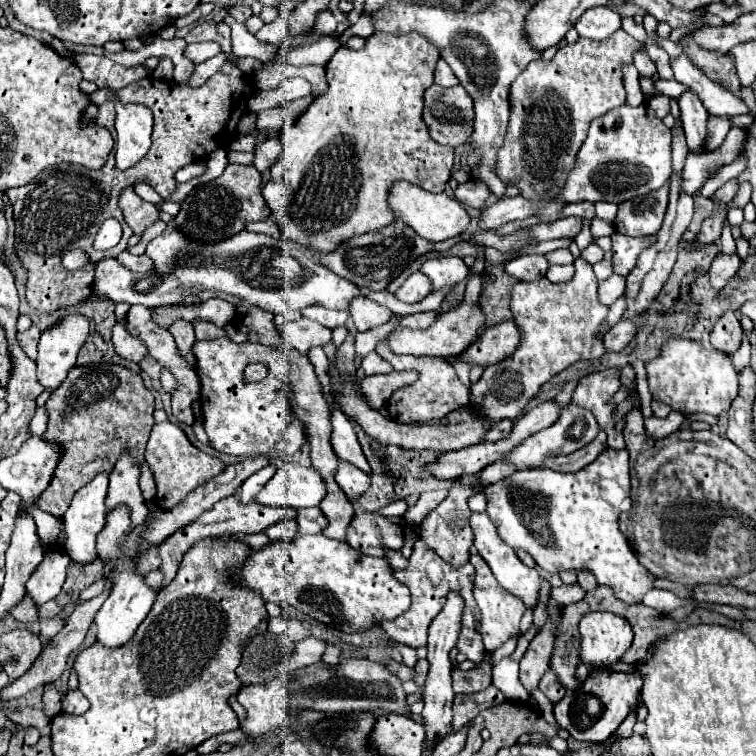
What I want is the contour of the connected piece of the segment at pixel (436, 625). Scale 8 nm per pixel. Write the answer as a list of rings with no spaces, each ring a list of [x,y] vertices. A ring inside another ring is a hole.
[[[451,593],[451,597],[447,597],[447,605],[443,607],[443,611],[431,621],[429,627],[429,645],[427,645],[427,661],[429,661],[429,675],[427,675],[427,683],[423,689],[423,701],[425,701],[425,709],[423,709],[423,725],[425,725],[425,733],[427,733],[427,743],[431,745],[431,741],[441,741],[445,735],[451,733],[451,703],[453,703],[453,689],[451,689],[451,661],[449,661],[449,651],[455,647],[455,641],[459,637],[459,617],[463,611],[463,601],[459,601],[457,593]]]

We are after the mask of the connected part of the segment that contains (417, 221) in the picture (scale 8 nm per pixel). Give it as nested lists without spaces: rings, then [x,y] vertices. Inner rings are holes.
[[[395,183],[391,193],[389,193],[389,203],[391,209],[395,211],[395,215],[403,221],[407,221],[407,225],[411,225],[423,239],[427,241],[447,241],[453,239],[461,233],[465,233],[465,229],[469,227],[471,217],[467,215],[467,211],[463,209],[463,205],[451,197],[447,197],[445,193],[429,193],[423,191],[411,183]]]

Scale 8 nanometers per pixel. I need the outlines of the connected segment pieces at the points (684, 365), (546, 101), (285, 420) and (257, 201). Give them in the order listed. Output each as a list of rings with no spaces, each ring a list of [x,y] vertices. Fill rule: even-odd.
[[[671,339],[663,345],[661,355],[647,363],[649,391],[655,401],[661,401],[675,411],[689,413],[709,413],[719,415],[729,411],[729,405],[739,393],[737,371],[727,353],[713,347],[703,347],[699,341],[691,339]]]
[[[623,29],[615,31],[611,39],[607,41],[587,41],[585,37],[579,37],[577,43],[557,49],[555,57],[551,61],[533,61],[519,73],[519,77],[511,85],[511,97],[515,97],[513,111],[509,117],[509,131],[507,141],[503,143],[503,149],[497,157],[497,173],[505,183],[515,181],[519,185],[521,195],[531,197],[531,201],[543,199],[545,206],[538,211],[537,216],[541,217],[543,223],[555,221],[560,218],[560,211],[565,206],[555,201],[555,193],[559,191],[559,185],[563,185],[567,173],[575,165],[577,151],[581,149],[591,119],[607,113],[609,109],[621,107],[625,103],[625,89],[621,79],[621,65],[633,61],[633,53],[637,49],[643,49],[639,41],[635,41],[631,35],[627,35]],[[549,93],[555,93],[555,99],[549,99]]]
[[[219,337],[213,341],[195,341],[191,353],[201,379],[199,399],[203,427],[211,447],[239,457],[273,453],[287,425],[295,419],[283,391],[291,371],[291,361],[283,351],[261,343],[233,343],[229,337]],[[251,363],[263,363],[267,367],[267,377],[257,383],[243,383],[245,367]]]
[[[229,165],[221,177],[197,185],[187,195],[175,217],[175,227],[191,241],[217,243],[243,231],[245,223],[265,219],[269,219],[269,207],[261,195],[261,173],[253,165]]]

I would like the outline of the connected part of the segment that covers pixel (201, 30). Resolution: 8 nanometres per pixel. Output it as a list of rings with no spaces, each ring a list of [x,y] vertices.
[[[203,21],[199,23],[197,27],[193,27],[187,37],[185,37],[187,43],[195,43],[195,41],[217,41],[223,51],[233,57],[231,53],[231,29],[229,25],[225,23],[213,23],[213,21]]]

